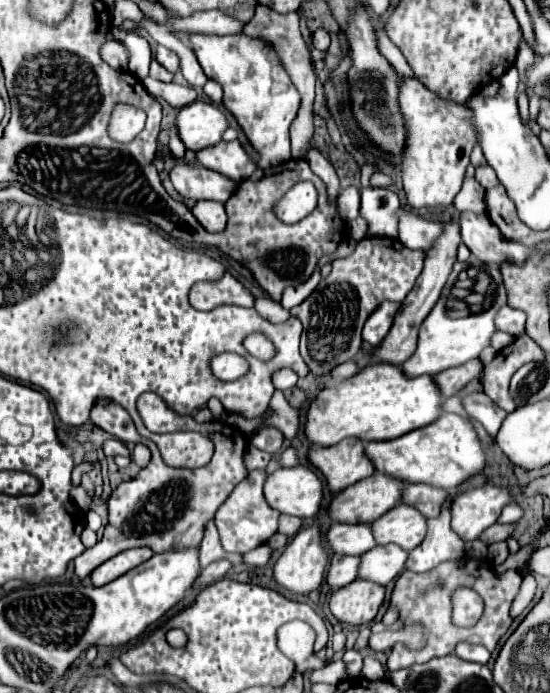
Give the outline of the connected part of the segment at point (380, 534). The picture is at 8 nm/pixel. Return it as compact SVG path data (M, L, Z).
M400 503L374 521L372 531L378 545L396 543L402 549L412 551L426 537L426 517L418 509L412 509L412 505Z

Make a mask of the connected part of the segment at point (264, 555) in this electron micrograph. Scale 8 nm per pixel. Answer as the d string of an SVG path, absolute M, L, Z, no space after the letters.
M260 545L254 551L250 551L250 553L244 555L244 563L262 567L262 565L266 565L270 561L270 557L272 557L272 549L268 545Z

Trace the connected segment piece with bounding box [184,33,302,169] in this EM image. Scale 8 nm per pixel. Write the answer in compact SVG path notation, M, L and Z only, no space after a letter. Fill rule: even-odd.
M190 33L186 35L184 43L196 53L200 67L204 69L208 79L214 79L222 85L224 89L224 105L228 111L234 113L234 117L238 119L238 123L242 125L244 133L248 139L252 139L252 143L256 141L258 147L256 151L260 153L260 169L266 167L274 167L280 165L284 161L290 159L290 126L294 117L298 115L300 109L300 93L296 89L296 85L292 83L290 75L286 73L276 49L272 43L268 43L262 37L252 37L252 35L204 35L204 33Z

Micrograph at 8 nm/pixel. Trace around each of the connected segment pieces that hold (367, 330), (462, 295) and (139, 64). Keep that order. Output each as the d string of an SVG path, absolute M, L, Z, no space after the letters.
M384 301L366 321L364 325L364 331L362 331L362 339L366 343L370 343L372 347L378 347L382 343L382 339L386 337L386 333L390 331L392 327L392 319L398 311L398 303L390 303L390 301Z
M474 255L464 263L456 261L438 303L420 327L418 349L402 365L402 371L410 377L436 375L480 357L480 353L490 345L492 335L498 331L494 317L502 305L508 305L508 293L496 265L486 265Z
M112 27L110 33L106 33L106 39L108 41L118 41L126 47L128 51L128 69L138 77L138 79L144 79L148 77L148 65L152 61L152 51L150 51L150 45L148 41L138 35L138 33L126 33L118 27Z

